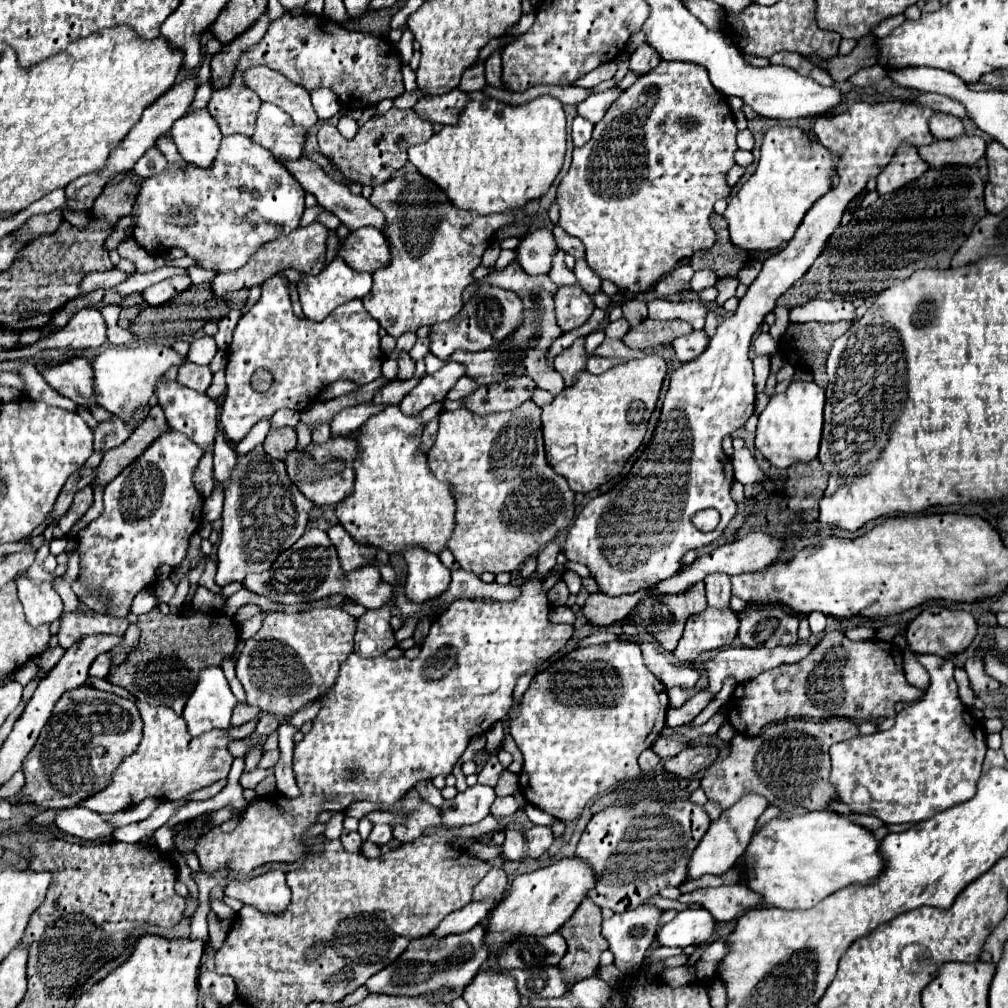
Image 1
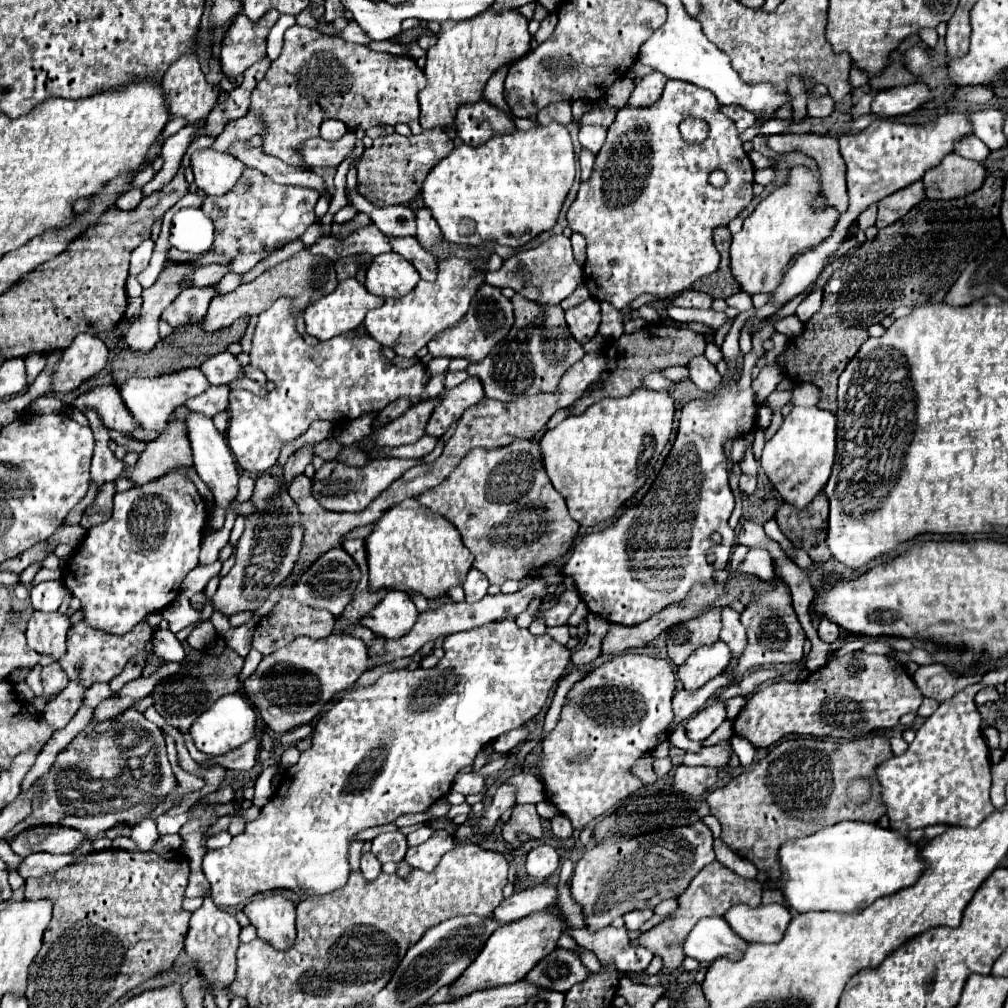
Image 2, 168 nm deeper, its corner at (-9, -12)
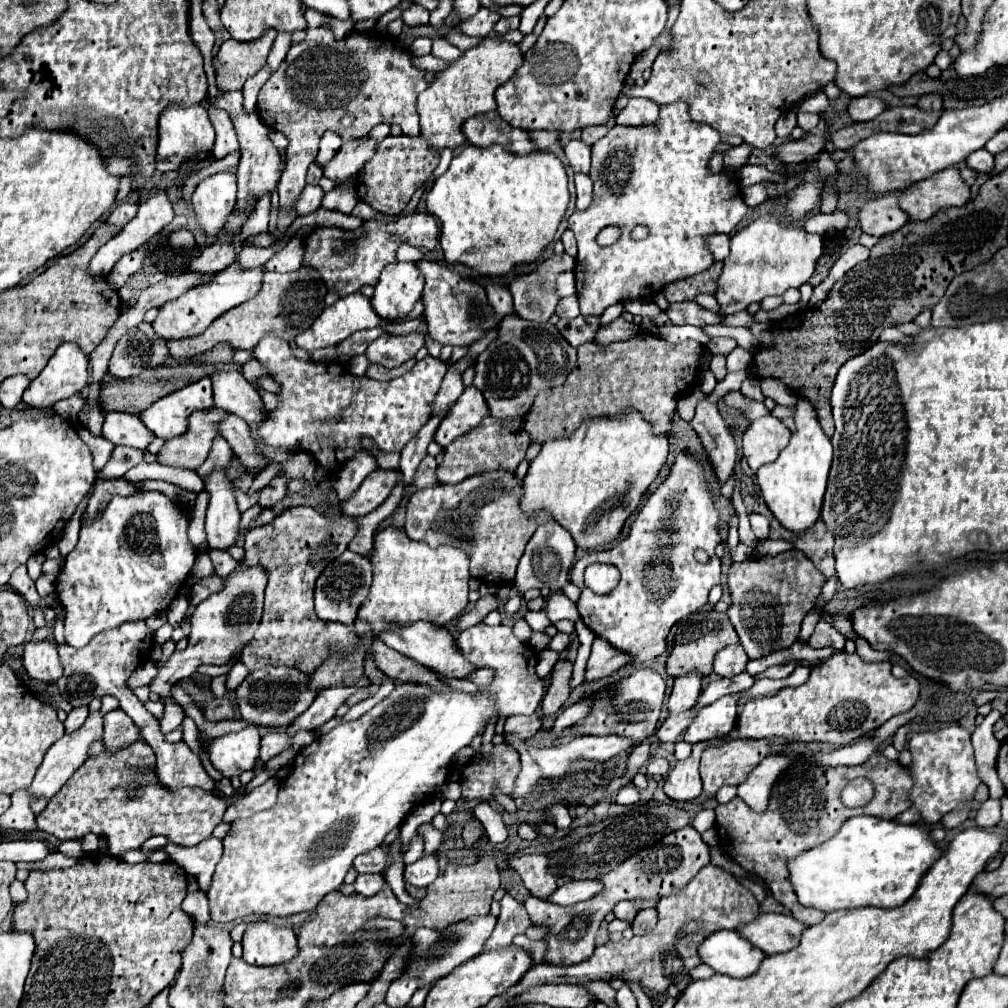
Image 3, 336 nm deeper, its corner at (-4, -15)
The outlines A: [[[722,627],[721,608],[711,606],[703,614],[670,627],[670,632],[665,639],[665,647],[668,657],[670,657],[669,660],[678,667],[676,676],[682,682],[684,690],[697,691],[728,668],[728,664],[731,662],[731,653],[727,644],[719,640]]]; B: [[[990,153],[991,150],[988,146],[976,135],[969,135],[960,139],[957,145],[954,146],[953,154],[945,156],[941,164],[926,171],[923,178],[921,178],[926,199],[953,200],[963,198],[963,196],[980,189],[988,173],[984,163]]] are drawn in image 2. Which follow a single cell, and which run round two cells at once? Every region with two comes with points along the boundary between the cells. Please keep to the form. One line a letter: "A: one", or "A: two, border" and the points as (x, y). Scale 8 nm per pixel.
A: two, border (719, 641), (698, 647), (678, 667)
B: two, border (953, 153), (980, 161), (983, 164)

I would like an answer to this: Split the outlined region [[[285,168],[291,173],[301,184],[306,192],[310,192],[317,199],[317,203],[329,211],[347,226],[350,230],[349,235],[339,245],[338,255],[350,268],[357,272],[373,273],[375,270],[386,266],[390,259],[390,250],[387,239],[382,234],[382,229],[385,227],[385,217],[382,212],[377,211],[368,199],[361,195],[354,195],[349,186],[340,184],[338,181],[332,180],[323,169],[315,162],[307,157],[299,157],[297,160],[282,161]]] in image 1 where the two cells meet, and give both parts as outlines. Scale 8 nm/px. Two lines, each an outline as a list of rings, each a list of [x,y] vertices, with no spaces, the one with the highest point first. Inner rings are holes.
[[[299,157],[299,159],[292,161],[282,161],[282,164],[289,169],[289,173],[296,178],[303,189],[313,194],[322,208],[335,214],[342,224],[347,226],[348,230],[357,230],[357,228],[362,226],[374,226],[382,231],[383,227],[385,227],[386,220],[384,215],[382,215],[382,212],[377,211],[377,208],[373,207],[368,199],[361,195],[354,195],[349,190],[348,185],[340,184],[338,181],[335,182],[332,178],[329,178],[319,165],[307,157]]]
[[[362,226],[350,231],[338,250],[339,257],[357,272],[373,273],[386,266],[390,259],[387,239],[374,226]]]

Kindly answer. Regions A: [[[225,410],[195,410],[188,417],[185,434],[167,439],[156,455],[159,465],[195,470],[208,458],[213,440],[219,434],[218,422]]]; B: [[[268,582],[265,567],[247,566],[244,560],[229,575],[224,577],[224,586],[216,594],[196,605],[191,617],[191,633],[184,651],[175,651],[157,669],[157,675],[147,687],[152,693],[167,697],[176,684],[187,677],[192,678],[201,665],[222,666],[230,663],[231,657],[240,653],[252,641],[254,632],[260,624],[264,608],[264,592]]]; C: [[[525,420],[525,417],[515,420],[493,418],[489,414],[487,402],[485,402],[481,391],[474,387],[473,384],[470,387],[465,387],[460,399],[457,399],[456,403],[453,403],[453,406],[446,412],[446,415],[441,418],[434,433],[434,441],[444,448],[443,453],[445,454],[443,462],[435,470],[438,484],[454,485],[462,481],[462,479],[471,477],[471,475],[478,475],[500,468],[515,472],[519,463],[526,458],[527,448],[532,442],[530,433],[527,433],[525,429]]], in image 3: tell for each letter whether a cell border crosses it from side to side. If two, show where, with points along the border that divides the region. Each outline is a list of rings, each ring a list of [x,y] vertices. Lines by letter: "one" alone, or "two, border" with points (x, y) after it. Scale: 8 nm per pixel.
A: one
B: one
C: two, border (489, 414), (470, 430), (457, 436), (443, 447)

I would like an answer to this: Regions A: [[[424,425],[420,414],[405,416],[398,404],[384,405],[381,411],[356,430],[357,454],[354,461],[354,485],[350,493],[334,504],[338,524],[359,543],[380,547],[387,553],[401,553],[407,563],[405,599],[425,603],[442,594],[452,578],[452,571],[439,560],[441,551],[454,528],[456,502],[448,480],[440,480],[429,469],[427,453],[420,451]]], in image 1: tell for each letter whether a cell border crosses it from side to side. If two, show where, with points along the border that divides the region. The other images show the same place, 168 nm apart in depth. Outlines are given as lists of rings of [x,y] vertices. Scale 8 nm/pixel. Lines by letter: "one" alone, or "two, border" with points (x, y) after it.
A: two, border (400, 552), (407, 546), (414, 545), (425, 547), (438, 555)

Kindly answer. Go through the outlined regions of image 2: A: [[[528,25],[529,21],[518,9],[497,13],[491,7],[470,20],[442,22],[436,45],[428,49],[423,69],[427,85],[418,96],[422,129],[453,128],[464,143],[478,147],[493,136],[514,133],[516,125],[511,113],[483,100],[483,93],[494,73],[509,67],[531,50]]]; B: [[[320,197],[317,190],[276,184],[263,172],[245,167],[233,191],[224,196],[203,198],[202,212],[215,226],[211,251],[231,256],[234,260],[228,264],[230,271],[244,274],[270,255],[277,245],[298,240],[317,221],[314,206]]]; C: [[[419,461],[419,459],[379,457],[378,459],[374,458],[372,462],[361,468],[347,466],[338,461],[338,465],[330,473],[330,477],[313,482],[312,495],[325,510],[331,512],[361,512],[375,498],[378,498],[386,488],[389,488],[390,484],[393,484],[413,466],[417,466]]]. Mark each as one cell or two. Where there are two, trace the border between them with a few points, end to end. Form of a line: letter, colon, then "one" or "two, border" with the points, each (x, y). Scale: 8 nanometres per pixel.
A: two, border (482, 100), (465, 103), (457, 109), (454, 116), (455, 128)
B: two, border (266, 255), (257, 252), (238, 253), (233, 258)
C: one

